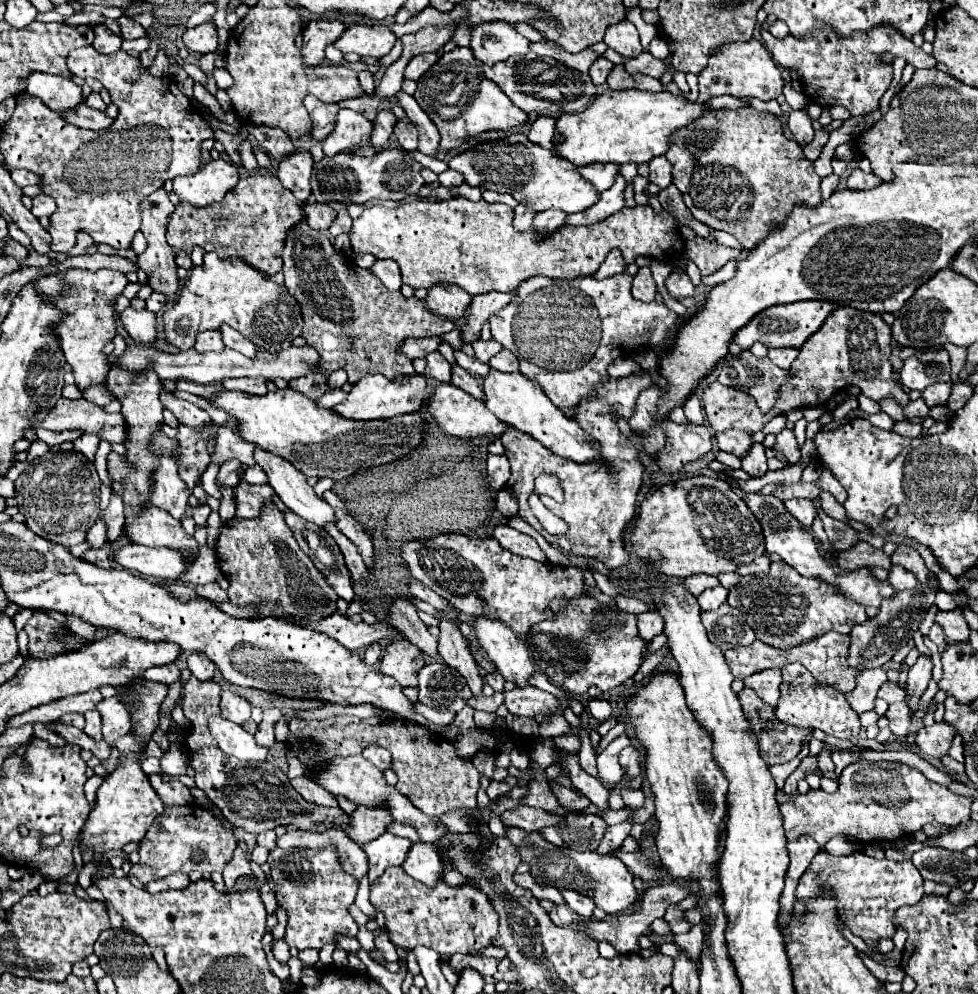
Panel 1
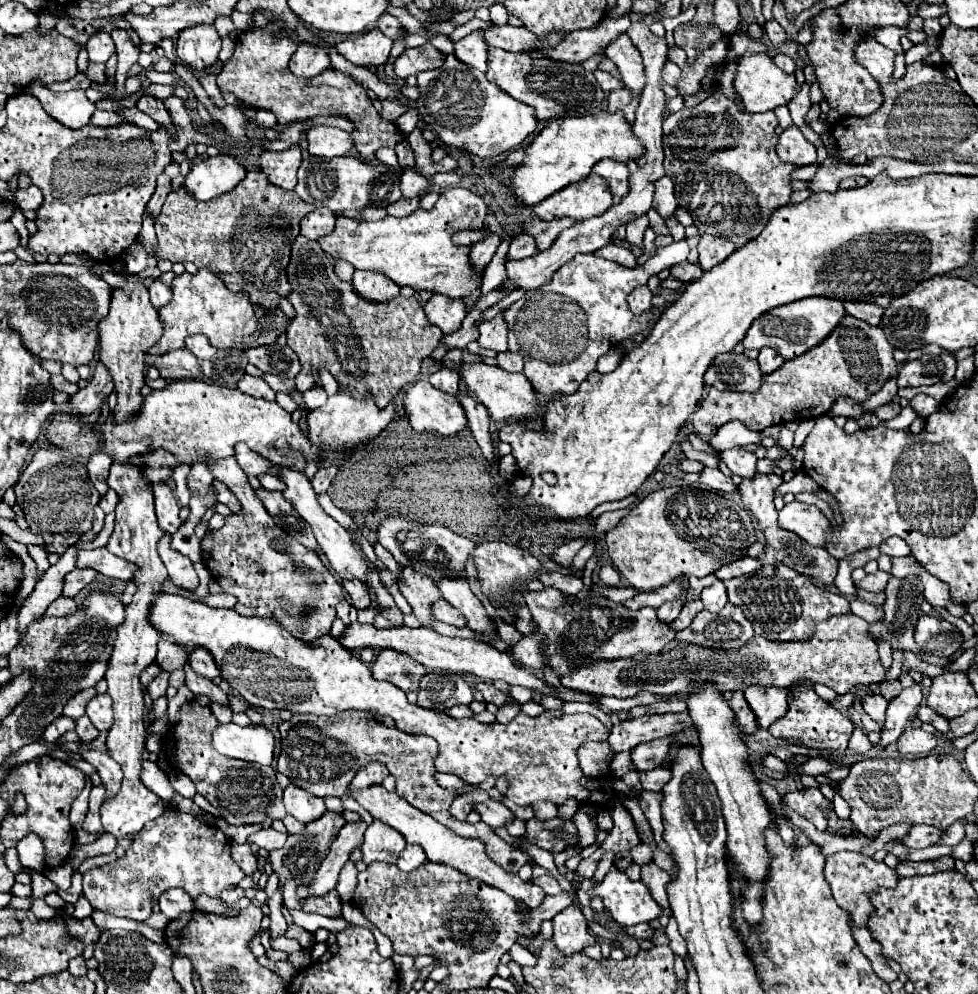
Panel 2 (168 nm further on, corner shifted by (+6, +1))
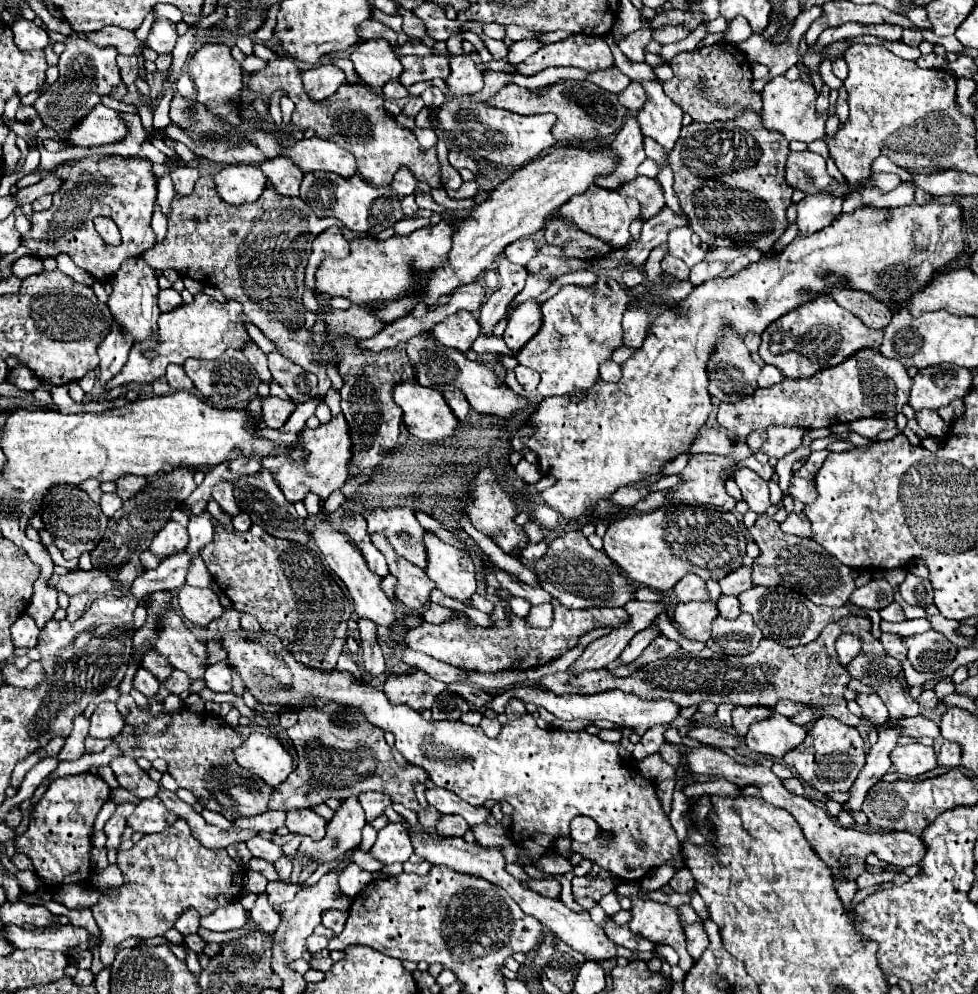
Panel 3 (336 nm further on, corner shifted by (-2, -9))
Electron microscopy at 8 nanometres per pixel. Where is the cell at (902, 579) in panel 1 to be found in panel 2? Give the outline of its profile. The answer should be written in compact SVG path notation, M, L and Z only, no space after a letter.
M876 571L872 575L866 575L860 583L856 583L856 587L862 587L866 591L884 591L888 577L892 577L892 575L886 573L886 571Z

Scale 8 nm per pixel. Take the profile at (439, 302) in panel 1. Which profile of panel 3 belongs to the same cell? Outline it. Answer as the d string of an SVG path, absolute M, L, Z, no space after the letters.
M454 313L434 325L432 335L442 345L466 353L480 335L480 325L472 313Z

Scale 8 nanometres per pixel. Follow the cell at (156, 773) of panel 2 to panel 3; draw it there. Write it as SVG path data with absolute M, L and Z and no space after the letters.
M114 757L110 761L110 769L116 773L118 783L132 791L136 797L146 799L146 797L154 797L158 793L158 783L152 781L148 777L148 773L144 769L140 769L140 765L134 759L128 757Z

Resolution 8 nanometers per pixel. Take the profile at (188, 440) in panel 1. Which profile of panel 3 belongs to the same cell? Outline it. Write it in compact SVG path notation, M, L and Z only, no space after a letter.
M120 477L120 481L116 481L116 493L126 501L130 499L134 493L140 491L140 487L144 487L146 477Z

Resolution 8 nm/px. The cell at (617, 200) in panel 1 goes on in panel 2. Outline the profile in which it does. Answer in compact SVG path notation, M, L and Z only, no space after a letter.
M532 219L532 221L526 221L522 227L534 235L536 243L538 243L538 251L544 251L548 249L556 235L560 235L560 231L564 231L566 227L572 227L576 221L574 219L556 219L556 221L540 221L540 219Z

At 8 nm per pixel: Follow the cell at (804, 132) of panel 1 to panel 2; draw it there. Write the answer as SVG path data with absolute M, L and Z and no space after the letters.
M794 123L780 135L776 151L782 161L792 165L816 163L816 147L802 135L800 127Z

